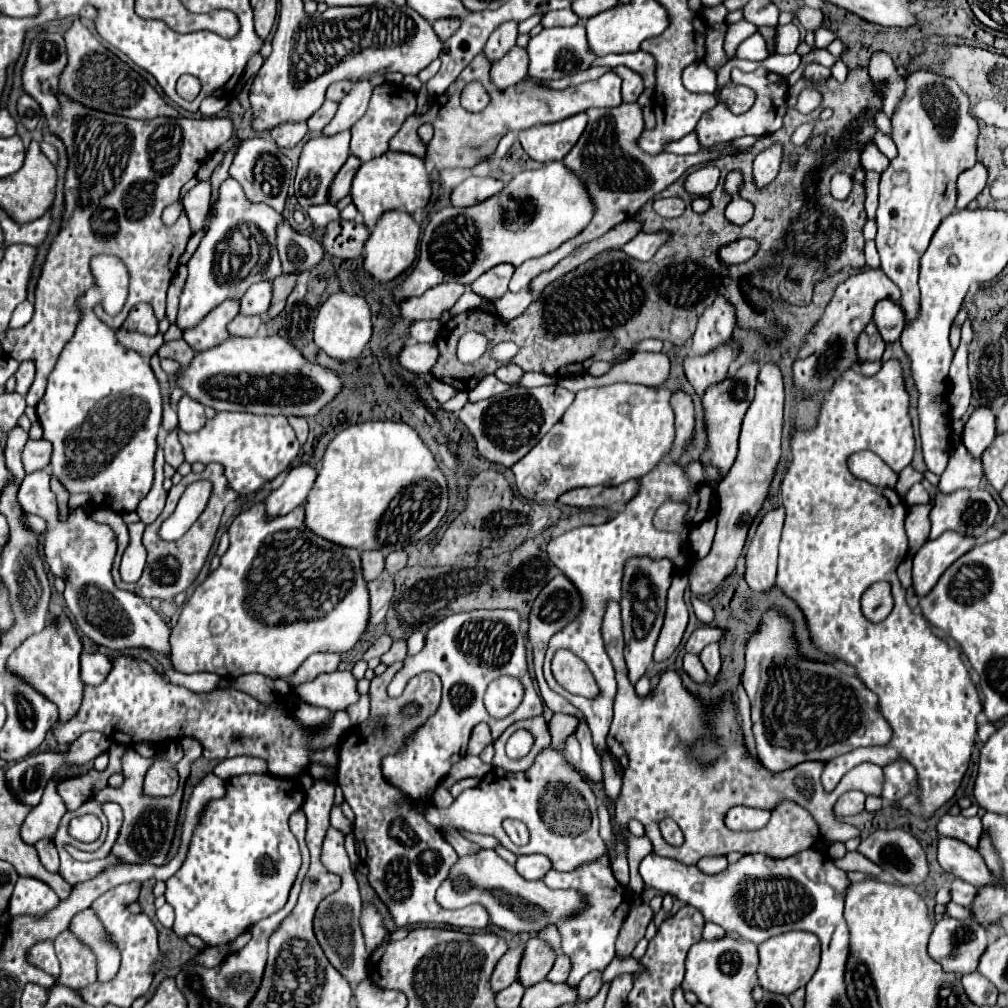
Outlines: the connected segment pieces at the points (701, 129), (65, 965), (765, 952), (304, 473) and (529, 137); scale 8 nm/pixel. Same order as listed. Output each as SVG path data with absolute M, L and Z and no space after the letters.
M732 69L731 80L738 85L750 87L756 93L756 101L744 115L732 115L728 111L728 107L724 107L722 103L718 103L712 111L706 111L702 115L702 119L698 121L698 127L696 127L698 141L700 141L702 147L712 147L716 143L732 141L732 139L738 139L738 137L744 137L744 135L768 135L768 133L774 133L776 129L782 127L782 117L784 117L784 111L786 111L788 85L780 75L770 73L766 69L756 69L752 73Z
M62 931L54 939L56 955L60 961L60 977L56 985L70 989L84 989L96 981L96 959L82 947L70 931Z
M786 931L782 935L768 939L764 945L760 945L758 953L760 953L758 983L762 985L762 989L790 995L792 991L804 987L812 979L812 975L820 963L820 941L812 933Z
M308 463L294 467L288 473L282 487L274 489L266 499L266 511L270 513L270 517L286 515L294 507L302 505L314 485L314 481L316 481L316 475L318 475L318 469Z
M578 113L552 125L536 125L520 131L520 143L534 161L560 161L576 145L586 121L586 113Z

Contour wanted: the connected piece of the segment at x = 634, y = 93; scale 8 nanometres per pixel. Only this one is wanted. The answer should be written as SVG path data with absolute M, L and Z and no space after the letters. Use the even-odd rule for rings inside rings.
M620 65L614 69L614 73L622 79L622 101L626 103L634 103L638 99L638 95L644 91L644 83L642 77L638 73L634 73L632 69Z

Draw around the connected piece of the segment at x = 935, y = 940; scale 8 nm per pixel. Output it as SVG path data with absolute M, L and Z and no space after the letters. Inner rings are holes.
M940 919L936 921L934 925L934 931L930 935L930 941L928 941L928 953L930 957L942 965L942 969L946 973L960 973L960 975L966 975L966 973L972 973L976 969L976 963L980 959L980 955L984 953L986 949L986 929L980 927L976 921L972 919Z

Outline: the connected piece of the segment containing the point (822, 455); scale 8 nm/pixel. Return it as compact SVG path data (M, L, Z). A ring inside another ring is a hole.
M886 361L874 377L864 377L854 369L844 371L836 383L836 389L830 391L822 405L816 429L792 433L792 465L788 467L782 481L782 505L786 509L786 521L780 541L776 585L802 607L814 643L824 653L856 667L858 677L870 687L870 691L878 695L880 711L894 729L894 737L886 747L862 747L828 761L822 773L824 789L832 791L852 767L864 761L884 767L896 757L904 757L918 771L916 797L922 801L922 805L912 805L910 811L930 817L956 793L968 769L978 731L976 717L982 711L982 703L960 657L960 649L954 647L954 651L950 651L946 643L952 637L930 621L928 625L924 617L914 615L904 601L904 589L896 577L896 567L906 557L908 549L908 539L904 533L906 505L894 489L882 489L868 481L860 481L848 471L848 455L862 449L876 453L884 463L890 465L890 469L904 469L912 461L914 435L908 417L908 393L904 389L898 361ZM874 581L888 581L892 585L894 597L892 613L880 623L868 621L860 611L860 597Z

